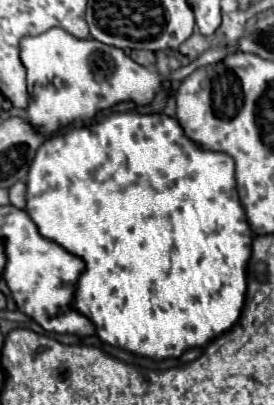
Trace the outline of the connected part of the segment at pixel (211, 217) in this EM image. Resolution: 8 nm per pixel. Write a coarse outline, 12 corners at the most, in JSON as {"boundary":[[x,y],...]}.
{"boundary":[[166,114],[36,152],[72,308],[166,360],[238,322],[234,160]]}

